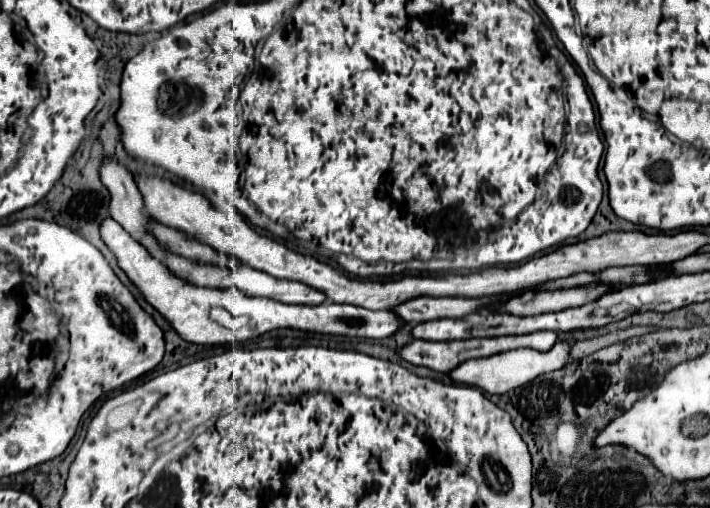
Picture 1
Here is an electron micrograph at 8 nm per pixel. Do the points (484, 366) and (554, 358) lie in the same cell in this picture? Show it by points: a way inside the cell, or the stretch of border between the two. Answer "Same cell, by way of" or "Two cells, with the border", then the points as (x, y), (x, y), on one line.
Same cell, by way of (519, 363)

